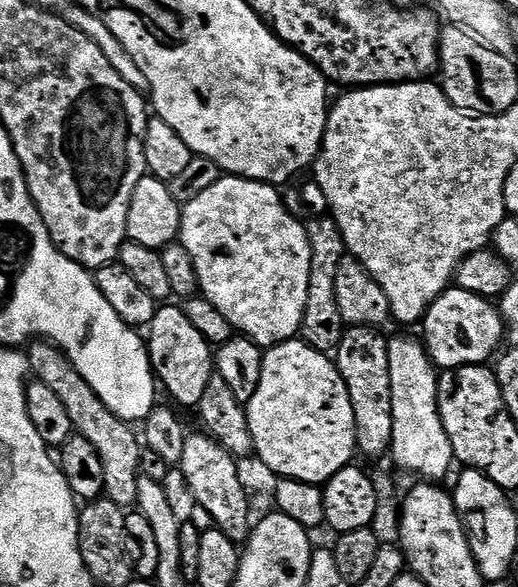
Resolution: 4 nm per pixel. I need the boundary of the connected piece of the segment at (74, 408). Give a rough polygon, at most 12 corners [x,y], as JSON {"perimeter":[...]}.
{"perimeter":[[32,342],[30,374],[65,404],[105,468],[106,498],[134,508],[136,428],[93,393],[61,348]]}

